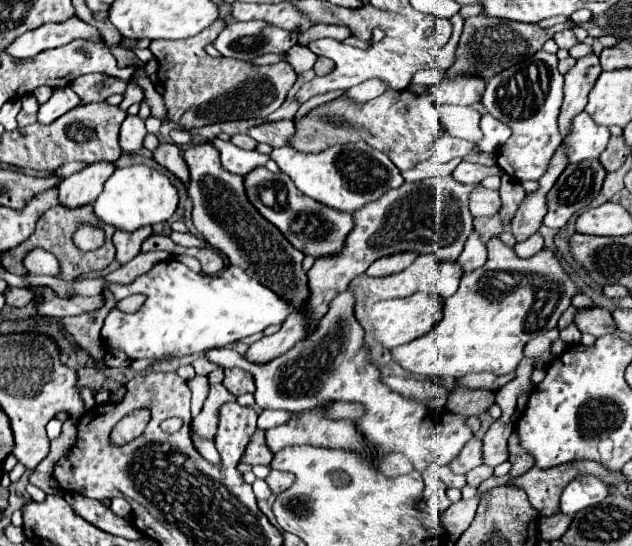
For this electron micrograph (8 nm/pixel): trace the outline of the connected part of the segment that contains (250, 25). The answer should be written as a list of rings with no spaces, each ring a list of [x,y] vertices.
[[[261,20],[231,22],[213,42],[223,56],[237,60],[251,60],[267,52],[283,54],[293,44],[297,44],[297,32],[271,28],[271,24],[263,24]]]

